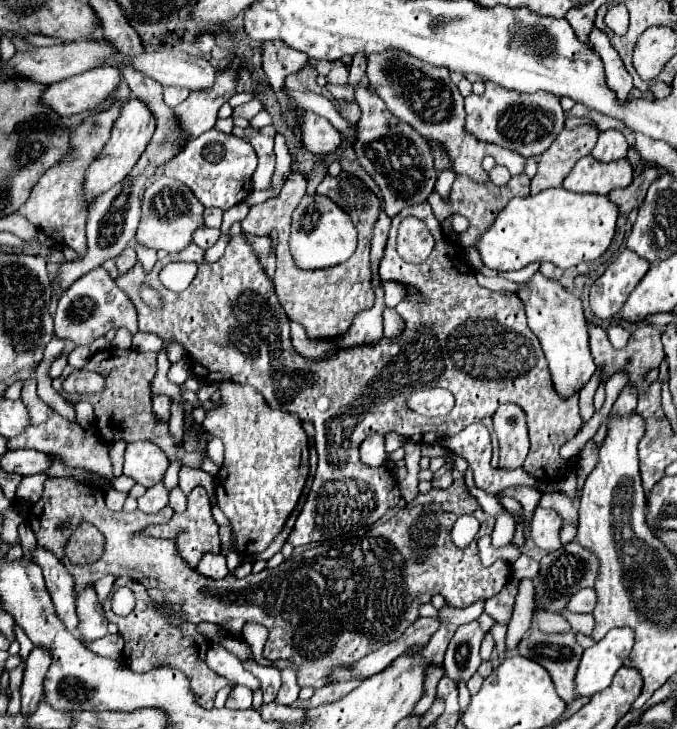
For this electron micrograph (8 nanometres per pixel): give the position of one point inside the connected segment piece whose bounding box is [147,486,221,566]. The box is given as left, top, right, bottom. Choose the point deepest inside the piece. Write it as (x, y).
(198, 535)

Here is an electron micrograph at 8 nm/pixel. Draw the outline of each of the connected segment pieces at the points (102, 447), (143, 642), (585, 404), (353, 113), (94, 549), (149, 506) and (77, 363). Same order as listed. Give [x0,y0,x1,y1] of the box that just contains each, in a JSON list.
[[7,380,113,482],[103,576,233,708],[579,372,599,422],[341,102,361,124],[67,522,105,564],[139,482,167,514],[67,346,91,368]]

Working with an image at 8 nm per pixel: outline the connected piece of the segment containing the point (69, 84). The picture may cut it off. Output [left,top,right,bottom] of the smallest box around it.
[41,66,121,116]

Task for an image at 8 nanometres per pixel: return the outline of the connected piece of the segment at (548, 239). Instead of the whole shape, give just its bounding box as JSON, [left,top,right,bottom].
[475,188,619,270]

